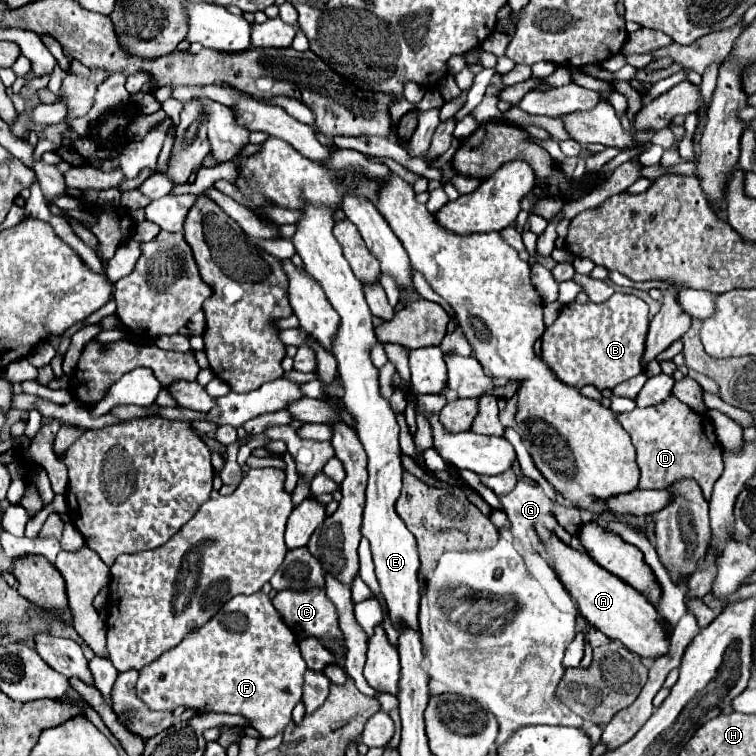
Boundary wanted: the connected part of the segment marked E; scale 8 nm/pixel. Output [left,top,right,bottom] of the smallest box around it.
[293,205,419,631]

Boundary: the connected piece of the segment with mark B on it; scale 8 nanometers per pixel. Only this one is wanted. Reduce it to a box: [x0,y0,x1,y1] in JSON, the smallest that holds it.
[541,293,649,391]

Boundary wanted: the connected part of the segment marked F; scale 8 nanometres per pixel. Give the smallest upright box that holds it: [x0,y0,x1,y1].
[137,591,305,737]

